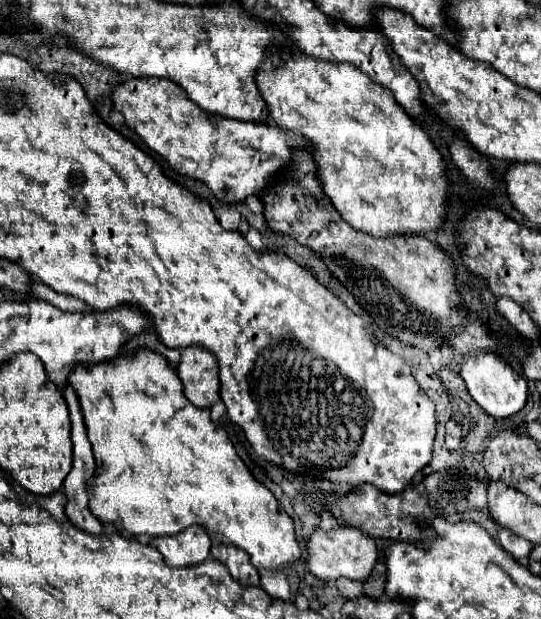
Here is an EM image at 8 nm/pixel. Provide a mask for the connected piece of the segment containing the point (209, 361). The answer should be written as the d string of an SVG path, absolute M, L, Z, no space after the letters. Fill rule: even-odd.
M188 346L182 350L178 376L184 384L186 398L198 408L210 408L220 400L218 360L204 346Z

